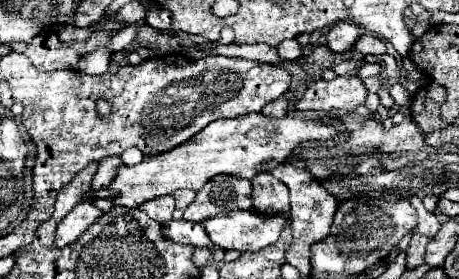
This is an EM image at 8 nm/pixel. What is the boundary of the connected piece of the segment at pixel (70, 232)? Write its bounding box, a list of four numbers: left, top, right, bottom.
[56,202,104,248]

